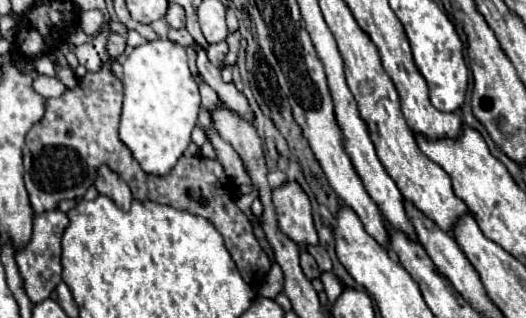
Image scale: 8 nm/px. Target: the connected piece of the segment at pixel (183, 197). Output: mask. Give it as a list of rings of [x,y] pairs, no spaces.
[[[109,31],[107,53],[109,61],[105,61],[97,73],[87,71],[87,75],[79,79],[73,89],[67,89],[57,99],[47,99],[43,119],[35,123],[27,133],[23,147],[23,163],[25,187],[29,191],[33,213],[41,215],[45,211],[55,211],[59,201],[63,199],[81,199],[91,187],[91,183],[95,183],[99,167],[107,165],[111,171],[119,173],[119,177],[129,185],[133,197],[141,203],[155,201],[211,221],[223,235],[225,247],[237,263],[243,281],[257,289],[257,285],[261,285],[263,277],[267,275],[271,261],[261,249],[257,237],[253,235],[253,227],[247,215],[233,203],[233,189],[221,165],[203,155],[181,157],[167,177],[155,177],[141,171],[131,151],[121,143],[117,127],[121,115],[123,85],[111,73],[111,65],[117,57],[125,53],[125,37],[115,31]]]

